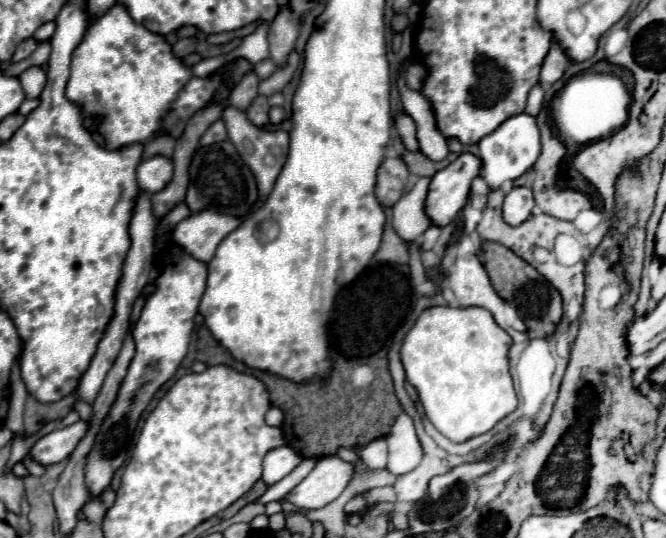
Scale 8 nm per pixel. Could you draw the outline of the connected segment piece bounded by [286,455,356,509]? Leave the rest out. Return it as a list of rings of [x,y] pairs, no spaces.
[[[338,455],[320,457],[312,473],[298,487],[294,487],[286,499],[300,509],[320,509],[348,487],[354,471],[354,465]]]

